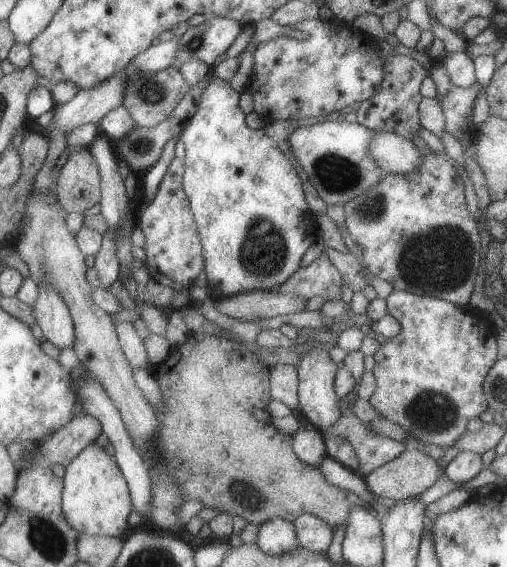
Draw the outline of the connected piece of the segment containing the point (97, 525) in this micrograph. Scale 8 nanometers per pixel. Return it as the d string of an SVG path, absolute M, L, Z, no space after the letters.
M95 443L85 446L68 466L65 466L62 479L62 516L78 535L84 533L120 538L126 532L128 528L126 517L132 510L128 486L114 459L110 458L100 446L96 446Z

